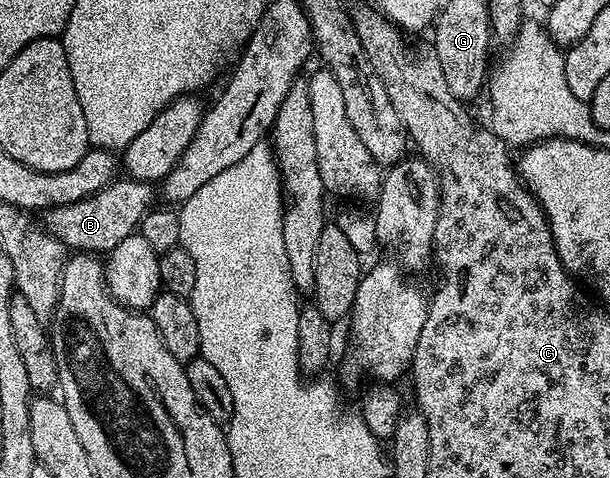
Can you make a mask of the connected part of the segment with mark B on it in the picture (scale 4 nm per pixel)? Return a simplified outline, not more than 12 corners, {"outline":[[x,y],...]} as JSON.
{"outline":[[120,177],[42,225],[73,252],[107,253],[137,234],[153,184]]}

